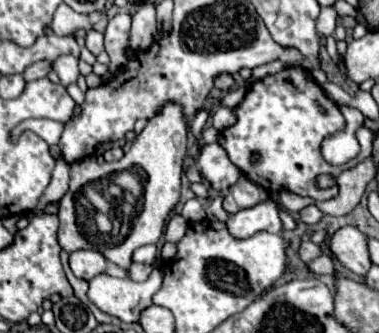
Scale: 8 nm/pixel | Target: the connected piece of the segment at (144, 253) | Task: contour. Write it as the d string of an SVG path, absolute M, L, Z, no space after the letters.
M156 245L142 246L136 249L133 253L133 261L143 264L151 264L157 258L157 247Z

